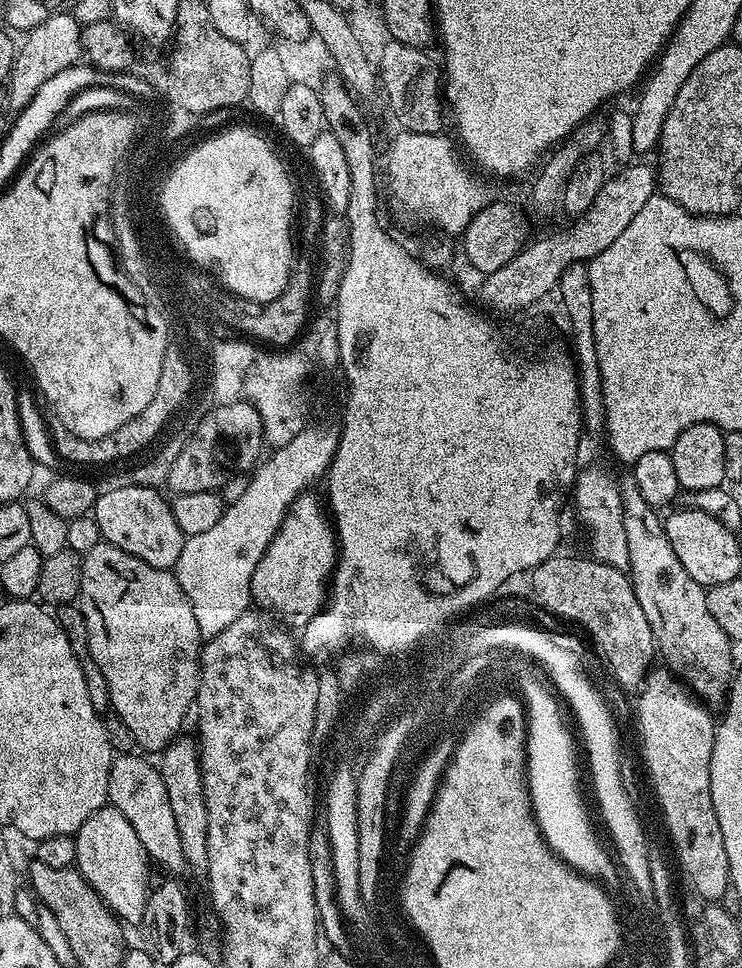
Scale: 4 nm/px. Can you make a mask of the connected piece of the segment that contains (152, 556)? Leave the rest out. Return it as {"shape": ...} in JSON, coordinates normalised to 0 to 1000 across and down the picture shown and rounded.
{"shape":[[[171,498],[163,504],[146,504],[129,513],[123,534],[128,537],[139,561],[152,562],[175,572],[181,572],[191,581],[209,587],[236,588],[240,576],[245,572],[249,555],[240,541],[235,539],[232,522],[209,503],[194,503]]]}

